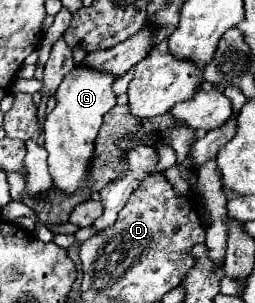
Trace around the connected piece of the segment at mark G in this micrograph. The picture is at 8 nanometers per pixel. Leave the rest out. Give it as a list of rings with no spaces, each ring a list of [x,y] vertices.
[[[76,65],[56,91],[56,107],[44,119],[44,137],[52,181],[64,193],[74,193],[88,179],[88,167],[94,157],[94,139],[102,125],[102,117],[116,105],[112,81],[114,77],[110,73]]]

